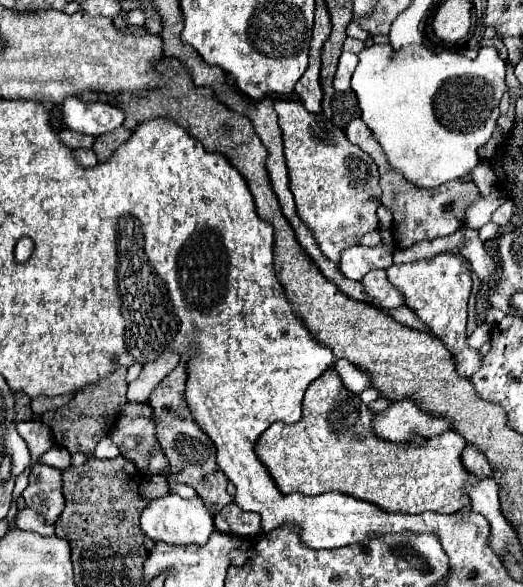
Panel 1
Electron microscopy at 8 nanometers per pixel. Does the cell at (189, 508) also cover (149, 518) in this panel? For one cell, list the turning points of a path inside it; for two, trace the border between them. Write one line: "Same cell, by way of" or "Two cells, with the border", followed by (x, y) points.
Same cell, by way of (177, 523), (154, 518)

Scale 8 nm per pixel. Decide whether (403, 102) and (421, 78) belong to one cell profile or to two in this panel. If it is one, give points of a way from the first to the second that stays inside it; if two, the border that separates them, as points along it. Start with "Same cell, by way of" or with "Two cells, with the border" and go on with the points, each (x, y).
Same cell, by way of (407, 88)

